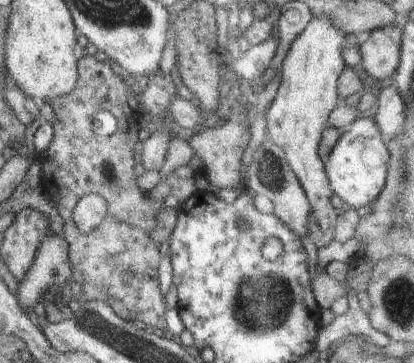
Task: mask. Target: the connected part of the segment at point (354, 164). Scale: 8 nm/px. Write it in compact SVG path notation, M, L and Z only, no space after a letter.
M373 117L358 118L347 132L343 131L341 140L337 142L329 160L324 164L331 194L337 195L351 209L357 210L360 207L372 205L385 186L387 166L389 166L386 142Z

